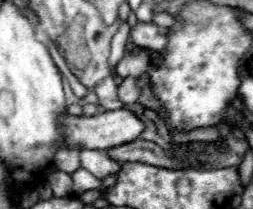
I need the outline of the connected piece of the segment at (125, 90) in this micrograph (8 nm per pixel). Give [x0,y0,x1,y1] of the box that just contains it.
[118,76,142,104]

